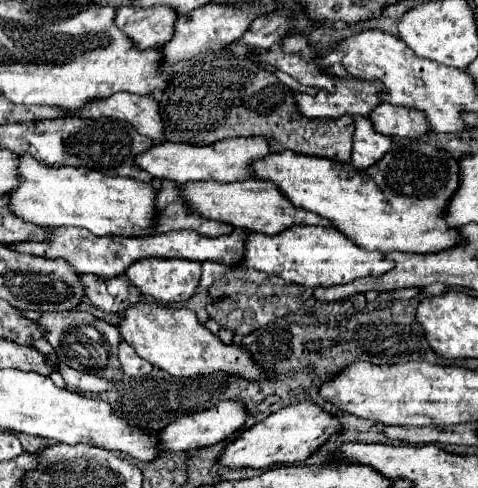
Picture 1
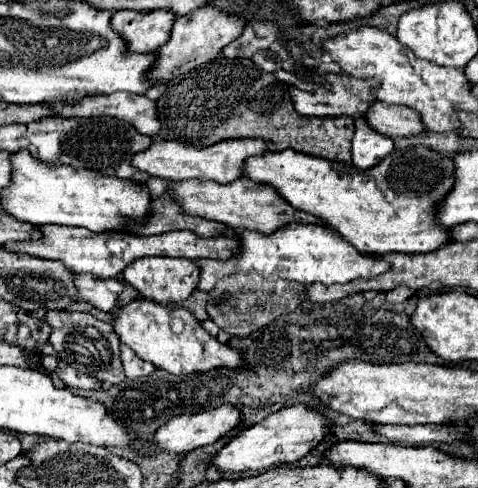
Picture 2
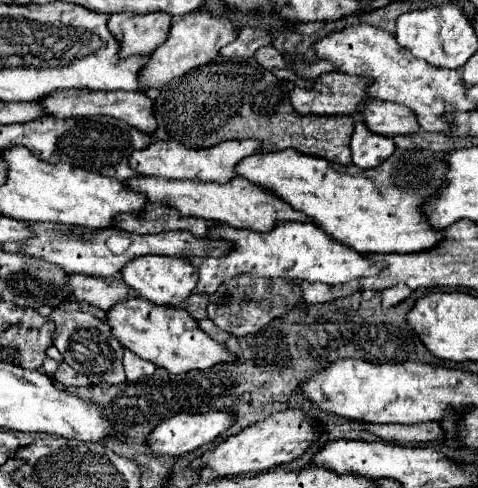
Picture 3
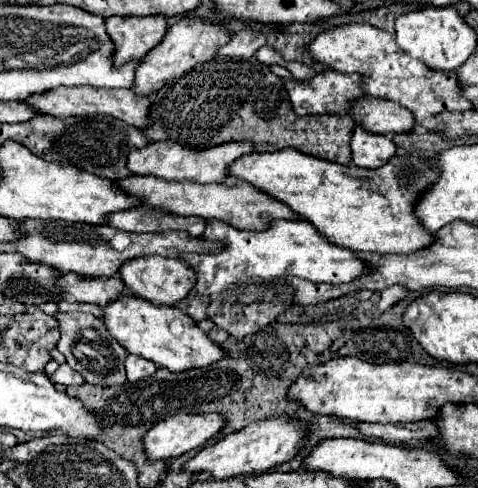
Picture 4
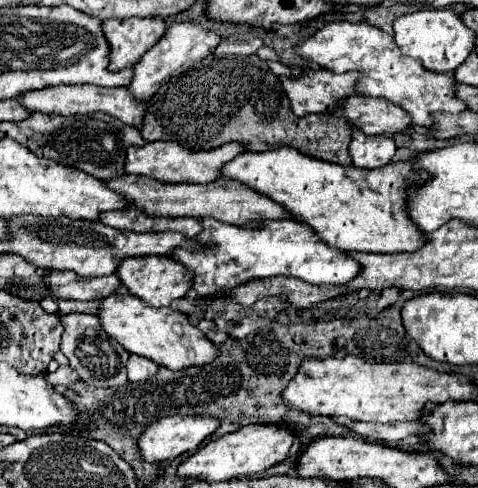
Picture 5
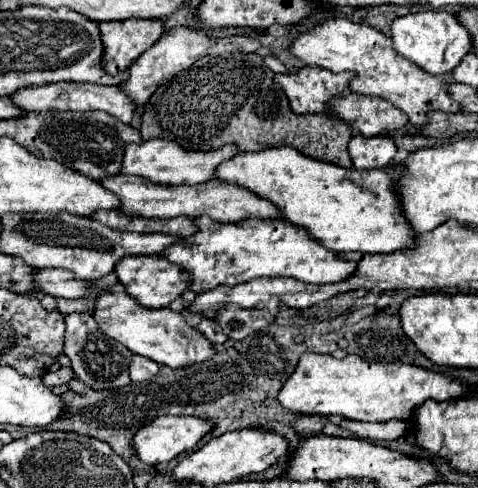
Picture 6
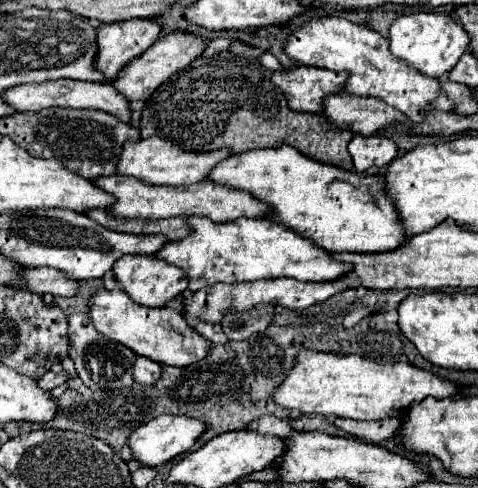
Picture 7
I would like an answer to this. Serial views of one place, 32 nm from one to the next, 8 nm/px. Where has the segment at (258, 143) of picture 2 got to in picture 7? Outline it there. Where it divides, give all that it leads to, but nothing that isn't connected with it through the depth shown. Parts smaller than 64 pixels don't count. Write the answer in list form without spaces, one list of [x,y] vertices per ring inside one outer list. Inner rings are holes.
[[[152,136],[148,140],[140,140],[140,142],[128,142],[124,144],[120,162],[118,162],[118,172],[126,174],[126,176],[138,176],[140,180],[148,182],[148,184],[172,184],[172,182],[202,182],[206,180],[206,176],[210,174],[210,170],[222,162],[224,158],[232,156],[230,148],[222,148],[216,152],[186,152],[180,146]]]

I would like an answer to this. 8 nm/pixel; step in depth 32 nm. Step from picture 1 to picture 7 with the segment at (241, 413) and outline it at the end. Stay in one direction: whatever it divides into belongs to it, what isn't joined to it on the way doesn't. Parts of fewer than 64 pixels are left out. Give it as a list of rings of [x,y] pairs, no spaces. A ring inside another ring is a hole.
[[[158,416],[150,420],[148,424],[142,424],[136,428],[128,440],[128,446],[132,450],[134,460],[142,462],[144,466],[160,466],[172,458],[176,458],[182,452],[188,452],[196,440],[206,432],[206,424],[202,420],[194,420],[188,416]]]

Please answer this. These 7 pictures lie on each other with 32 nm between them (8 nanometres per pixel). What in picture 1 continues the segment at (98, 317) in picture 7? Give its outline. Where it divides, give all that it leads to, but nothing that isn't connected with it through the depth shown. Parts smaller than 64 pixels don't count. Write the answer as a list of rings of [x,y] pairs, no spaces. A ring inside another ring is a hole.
[[[138,302],[124,314],[124,320],[118,330],[120,336],[136,348],[136,354],[140,354],[144,360],[152,362],[156,368],[166,370],[176,378],[194,378],[198,374],[212,374],[212,372],[228,372],[244,380],[268,378],[268,372],[264,372],[252,360],[252,354],[246,348],[236,344],[224,344],[218,336],[208,332],[208,328],[202,326],[196,314],[188,308]]]

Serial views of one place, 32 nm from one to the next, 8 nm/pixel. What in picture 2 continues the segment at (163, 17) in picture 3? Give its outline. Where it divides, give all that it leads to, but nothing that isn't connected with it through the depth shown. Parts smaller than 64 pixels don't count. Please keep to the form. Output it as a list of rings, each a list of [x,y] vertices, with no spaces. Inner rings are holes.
[[[118,10],[112,16],[112,26],[126,38],[132,52],[154,52],[170,40],[174,18],[170,10]]]

